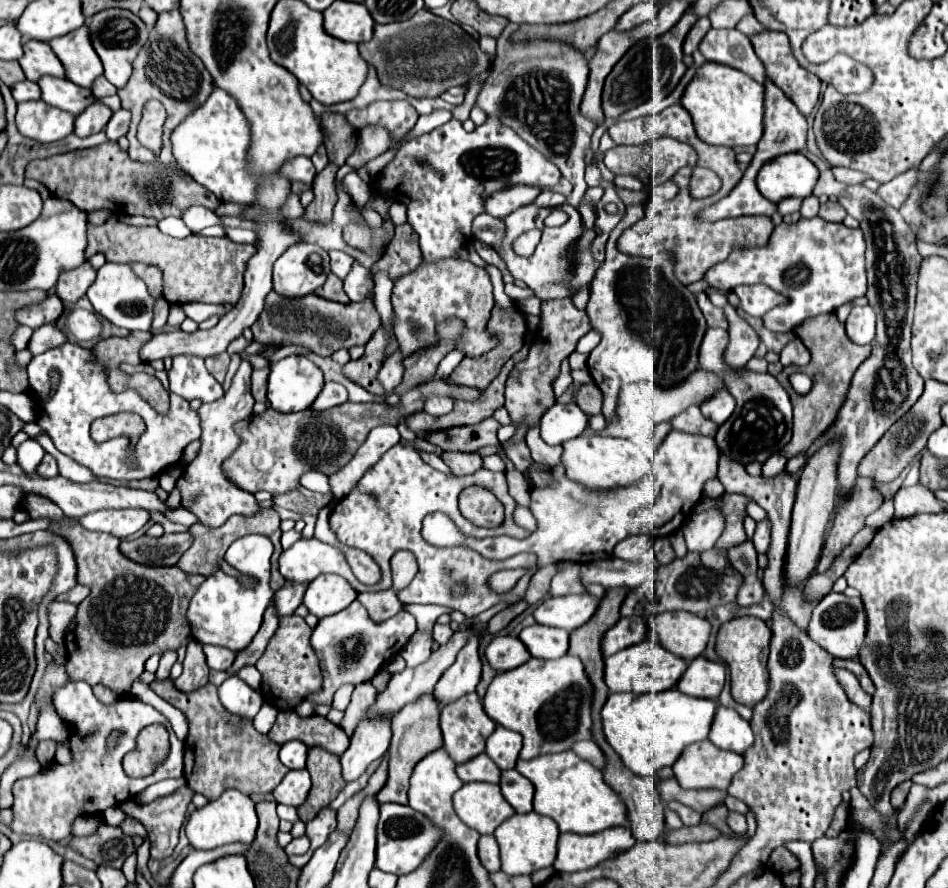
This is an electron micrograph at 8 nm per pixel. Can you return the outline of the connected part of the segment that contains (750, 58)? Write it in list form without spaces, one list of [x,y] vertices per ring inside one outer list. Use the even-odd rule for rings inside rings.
[[[710,30],[700,42],[702,56],[710,62],[722,62],[736,70],[742,70],[756,82],[766,80],[766,72],[758,56],[754,56],[754,48],[750,38],[738,30]]]

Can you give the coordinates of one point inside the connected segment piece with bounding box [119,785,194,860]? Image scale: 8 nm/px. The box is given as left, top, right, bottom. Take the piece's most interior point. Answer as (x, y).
(162, 818)

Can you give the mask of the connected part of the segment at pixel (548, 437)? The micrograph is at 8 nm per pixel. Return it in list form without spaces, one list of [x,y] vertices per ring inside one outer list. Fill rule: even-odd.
[[[576,404],[550,406],[540,420],[540,438],[546,444],[562,444],[570,438],[580,436],[588,426],[588,414],[584,414]]]

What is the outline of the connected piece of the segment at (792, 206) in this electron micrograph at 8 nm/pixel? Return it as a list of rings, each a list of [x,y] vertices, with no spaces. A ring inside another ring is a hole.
[[[786,198],[782,202],[778,202],[778,212],[784,216],[784,214],[792,214],[792,212],[798,212],[800,210],[800,204],[802,204],[802,198]]]

